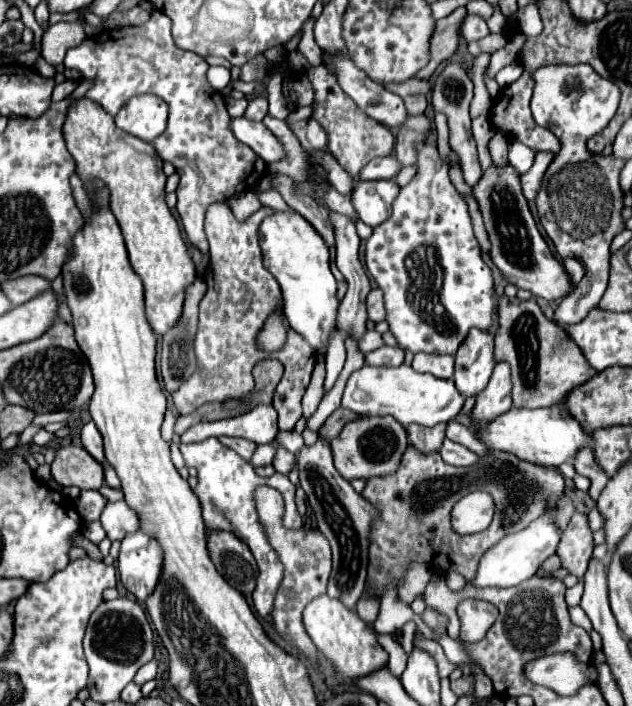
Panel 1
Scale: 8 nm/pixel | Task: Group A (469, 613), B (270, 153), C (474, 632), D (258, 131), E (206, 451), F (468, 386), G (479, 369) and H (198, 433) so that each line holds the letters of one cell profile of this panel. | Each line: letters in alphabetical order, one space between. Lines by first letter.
A C
B D
E
F G
H

